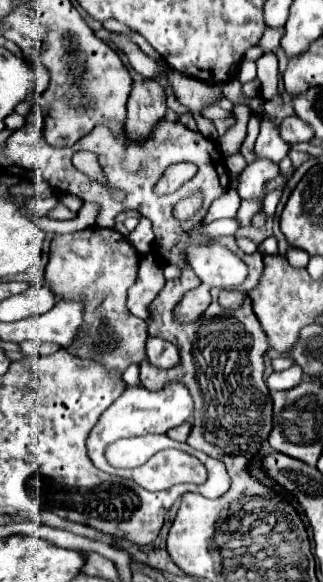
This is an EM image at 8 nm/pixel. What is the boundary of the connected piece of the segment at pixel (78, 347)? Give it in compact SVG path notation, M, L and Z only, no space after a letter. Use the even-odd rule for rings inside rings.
M86 228L76 234L54 236L46 266L46 284L58 298L80 300L86 306L84 328L68 352L98 360L120 372L146 358L144 342L148 338L148 324L132 316L126 308L128 288L136 282L136 272L138 252L130 246L126 236L116 230Z

